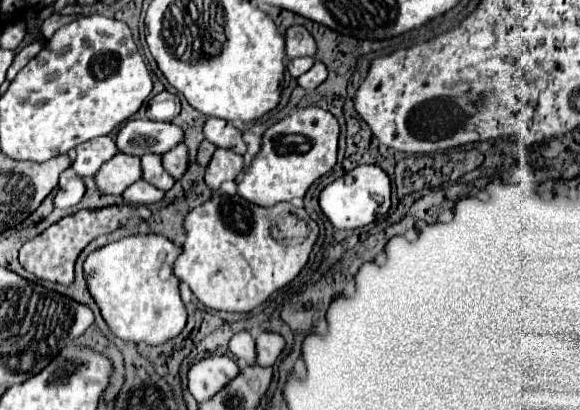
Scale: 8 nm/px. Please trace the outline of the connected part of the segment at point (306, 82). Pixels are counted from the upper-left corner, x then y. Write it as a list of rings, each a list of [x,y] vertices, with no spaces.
[[[315,62],[309,72],[305,72],[303,76],[299,76],[297,82],[299,82],[301,88],[313,90],[313,88],[317,88],[325,78],[327,78],[327,68],[323,66],[323,62]]]

